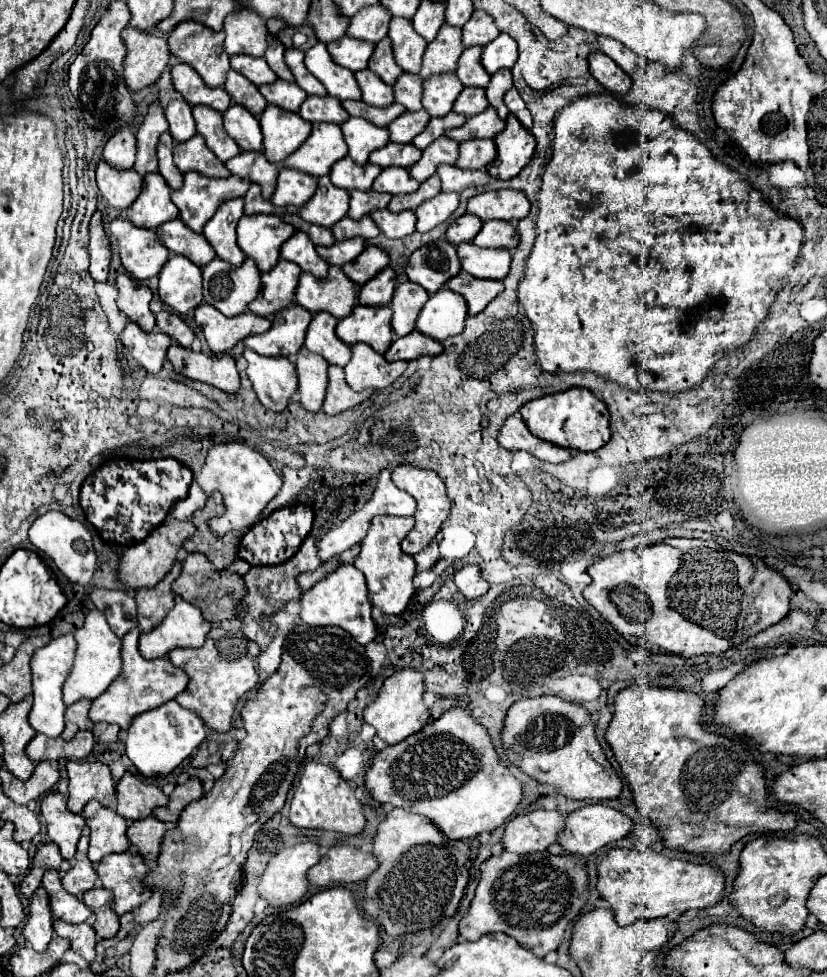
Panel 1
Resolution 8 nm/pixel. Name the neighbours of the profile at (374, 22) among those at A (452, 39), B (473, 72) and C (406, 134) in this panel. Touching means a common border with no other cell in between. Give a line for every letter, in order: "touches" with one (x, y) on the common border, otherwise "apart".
A: apart
B: apart
C: apart

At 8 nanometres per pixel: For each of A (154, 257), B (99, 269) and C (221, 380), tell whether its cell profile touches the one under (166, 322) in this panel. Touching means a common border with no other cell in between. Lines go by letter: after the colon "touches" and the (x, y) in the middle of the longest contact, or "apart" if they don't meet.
A: apart
B: apart
C: touches (181, 345)

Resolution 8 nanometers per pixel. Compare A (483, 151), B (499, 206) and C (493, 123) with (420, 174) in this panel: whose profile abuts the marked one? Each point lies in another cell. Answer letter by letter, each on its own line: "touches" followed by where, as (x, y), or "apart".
A: touches (458, 154)
B: apart
C: touches (451, 138)

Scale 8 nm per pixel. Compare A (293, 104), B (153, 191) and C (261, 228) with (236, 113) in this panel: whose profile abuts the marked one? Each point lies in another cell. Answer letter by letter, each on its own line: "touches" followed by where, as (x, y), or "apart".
A: apart
B: apart
C: apart

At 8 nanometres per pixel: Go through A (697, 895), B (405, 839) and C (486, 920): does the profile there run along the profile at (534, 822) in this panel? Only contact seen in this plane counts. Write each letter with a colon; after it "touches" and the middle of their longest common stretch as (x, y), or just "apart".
A: apart
B: apart
C: touches (525, 854)

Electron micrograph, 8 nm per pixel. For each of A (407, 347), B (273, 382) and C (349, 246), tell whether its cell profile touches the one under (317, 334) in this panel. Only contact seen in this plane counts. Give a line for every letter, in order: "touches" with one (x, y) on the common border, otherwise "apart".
A: apart
B: apart
C: apart

